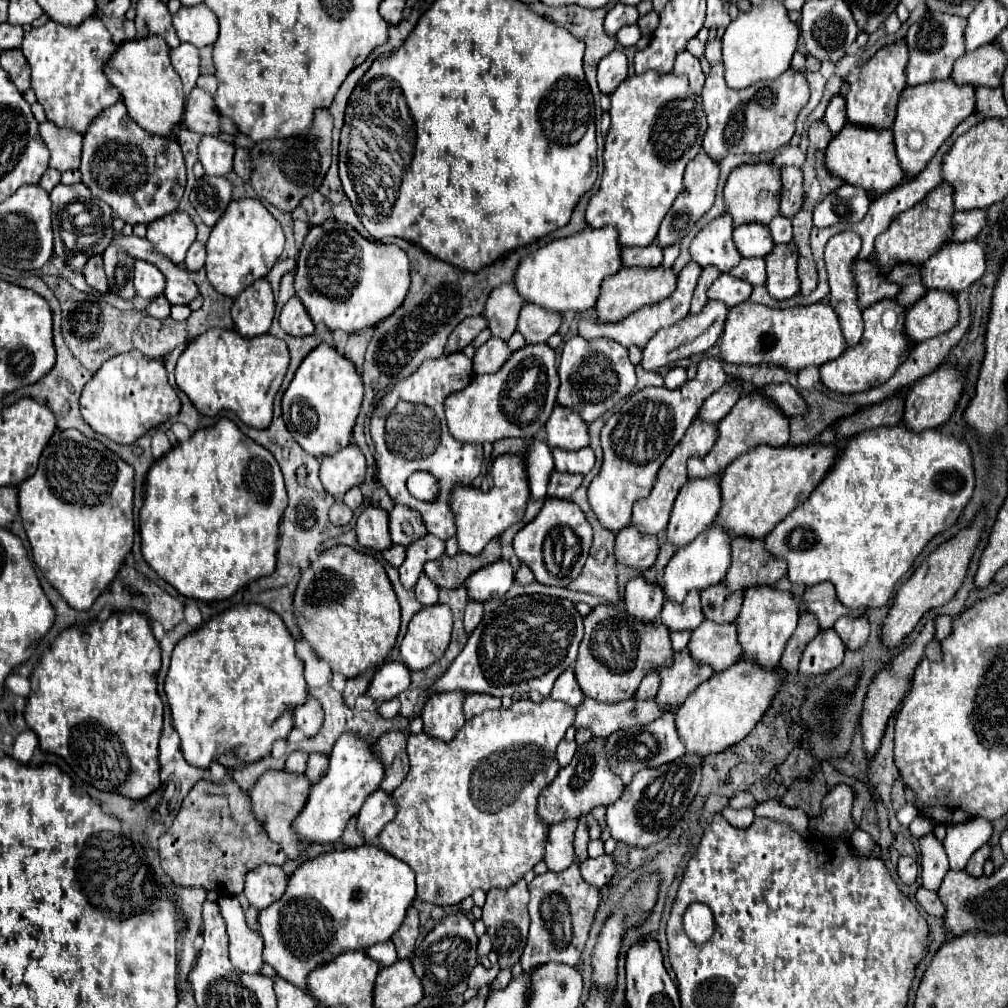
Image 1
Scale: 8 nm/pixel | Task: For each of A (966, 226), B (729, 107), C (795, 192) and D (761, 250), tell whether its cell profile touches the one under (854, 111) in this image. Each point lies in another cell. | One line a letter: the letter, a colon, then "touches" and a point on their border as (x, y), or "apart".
A: apart
B: apart
C: apart
D: apart

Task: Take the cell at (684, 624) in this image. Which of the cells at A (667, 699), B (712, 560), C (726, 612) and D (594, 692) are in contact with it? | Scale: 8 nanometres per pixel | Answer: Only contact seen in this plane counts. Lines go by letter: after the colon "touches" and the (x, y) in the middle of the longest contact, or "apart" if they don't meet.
A: apart
B: touches (684, 598)
C: touches (700, 606)
D: touches (664, 626)

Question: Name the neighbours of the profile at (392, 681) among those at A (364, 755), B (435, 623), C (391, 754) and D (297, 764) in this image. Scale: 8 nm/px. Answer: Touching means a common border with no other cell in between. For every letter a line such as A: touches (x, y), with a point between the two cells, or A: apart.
A: apart
B: touches (405, 665)
C: apart
D: apart

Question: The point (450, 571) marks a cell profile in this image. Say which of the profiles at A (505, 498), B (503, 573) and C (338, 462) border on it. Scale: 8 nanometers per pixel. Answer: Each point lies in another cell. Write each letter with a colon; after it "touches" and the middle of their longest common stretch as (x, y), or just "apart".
A: touches (478, 552)
B: touches (478, 568)
C: apart

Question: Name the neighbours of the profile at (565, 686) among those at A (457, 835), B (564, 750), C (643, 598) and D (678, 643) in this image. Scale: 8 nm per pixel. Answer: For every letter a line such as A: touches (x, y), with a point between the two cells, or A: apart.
A: touches (561, 702)
B: apart
C: apart
D: apart

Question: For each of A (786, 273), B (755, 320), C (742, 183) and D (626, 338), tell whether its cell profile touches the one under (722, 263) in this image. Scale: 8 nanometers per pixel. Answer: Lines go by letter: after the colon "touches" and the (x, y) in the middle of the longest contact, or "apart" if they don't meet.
A: apart
B: apart
C: touches (730, 217)
D: touches (697, 264)

